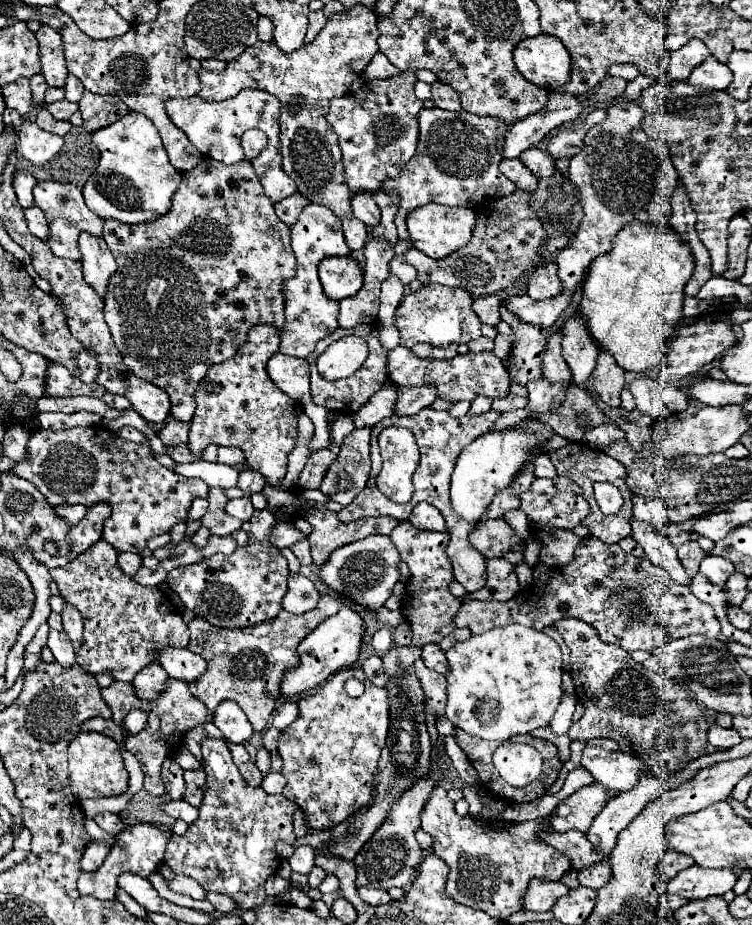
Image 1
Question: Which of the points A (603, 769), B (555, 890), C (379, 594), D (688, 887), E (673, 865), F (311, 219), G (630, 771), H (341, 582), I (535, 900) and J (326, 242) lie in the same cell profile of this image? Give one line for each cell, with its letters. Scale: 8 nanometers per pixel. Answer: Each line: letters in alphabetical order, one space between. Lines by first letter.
A G
B I
C H
D
E
F J

